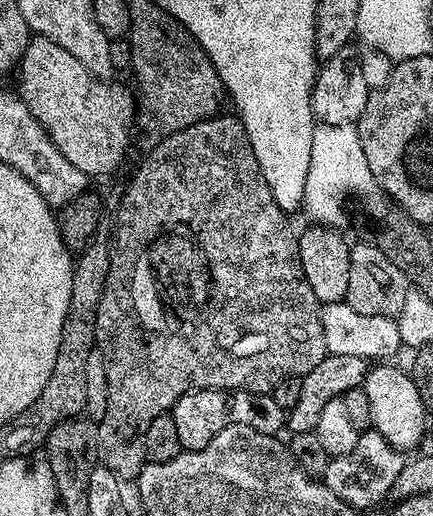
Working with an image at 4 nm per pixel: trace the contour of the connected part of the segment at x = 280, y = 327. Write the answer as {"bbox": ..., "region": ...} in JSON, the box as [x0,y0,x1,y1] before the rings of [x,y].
{"bbox":[95,116,327,480],"region":[[[236,116],[225,117],[208,118],[199,124],[191,124],[179,132],[168,134],[166,138],[162,138],[160,142],[152,147],[153,151],[142,160],[141,167],[134,172],[133,179],[130,180],[129,187],[126,188],[125,195],[122,196],[121,203],[117,206],[117,231],[114,229],[111,234],[111,253],[109,256],[111,268],[107,272],[103,296],[97,305],[95,346],[103,356],[105,371],[107,372],[107,412],[103,416],[103,420],[97,423],[97,461],[111,472],[115,472],[115,476],[122,480],[128,480],[128,478],[129,480],[135,480],[139,476],[143,465],[143,451],[139,439],[147,423],[155,420],[155,416],[170,413],[174,404],[184,394],[189,394],[192,390],[227,390],[230,392],[249,390],[252,394],[267,394],[272,391],[273,387],[278,386],[284,378],[297,378],[298,376],[304,376],[307,372],[311,372],[311,368],[315,368],[315,364],[322,362],[327,353],[325,341],[323,340],[323,324],[321,323],[318,297],[312,292],[310,285],[304,278],[303,268],[300,266],[298,235],[289,227],[290,215],[286,211],[281,210],[279,204],[275,204],[275,196],[271,192],[271,188],[267,188],[267,180],[263,180],[263,172],[259,168],[259,160],[255,160],[255,152],[251,148],[251,140],[243,128],[241,119]]]}

